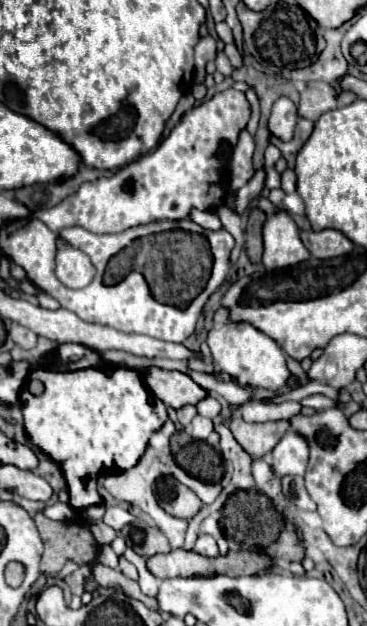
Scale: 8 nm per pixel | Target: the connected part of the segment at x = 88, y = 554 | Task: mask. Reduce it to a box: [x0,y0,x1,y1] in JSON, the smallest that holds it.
[35,513,99,575]

